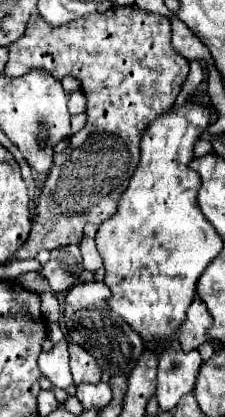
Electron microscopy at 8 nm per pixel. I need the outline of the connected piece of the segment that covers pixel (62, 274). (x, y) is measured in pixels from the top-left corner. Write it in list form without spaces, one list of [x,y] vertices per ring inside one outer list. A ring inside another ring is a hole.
[[[78,244],[52,250],[50,260],[40,268],[40,274],[50,282],[52,290],[56,292],[66,292],[74,284],[78,284],[78,278],[82,272],[84,272],[84,264],[80,262]]]

